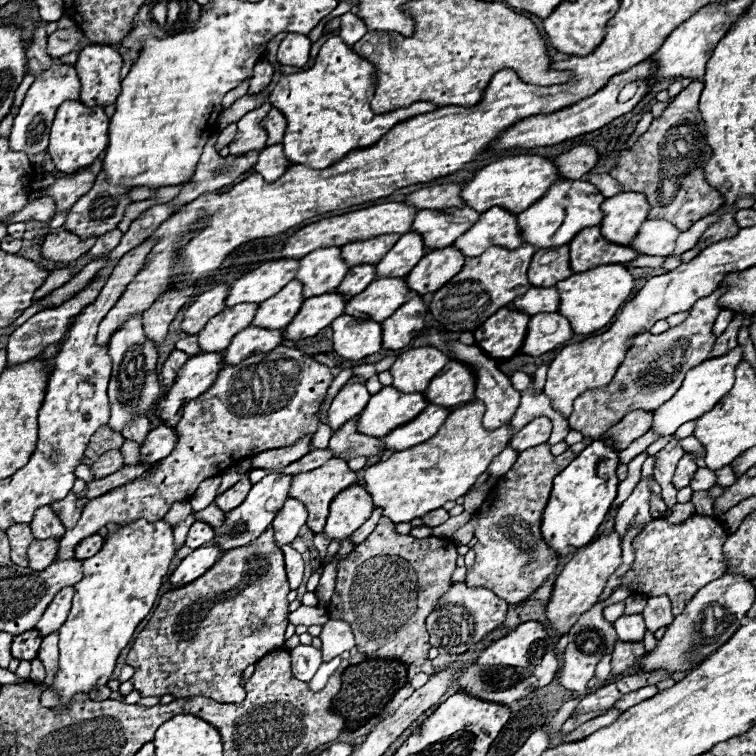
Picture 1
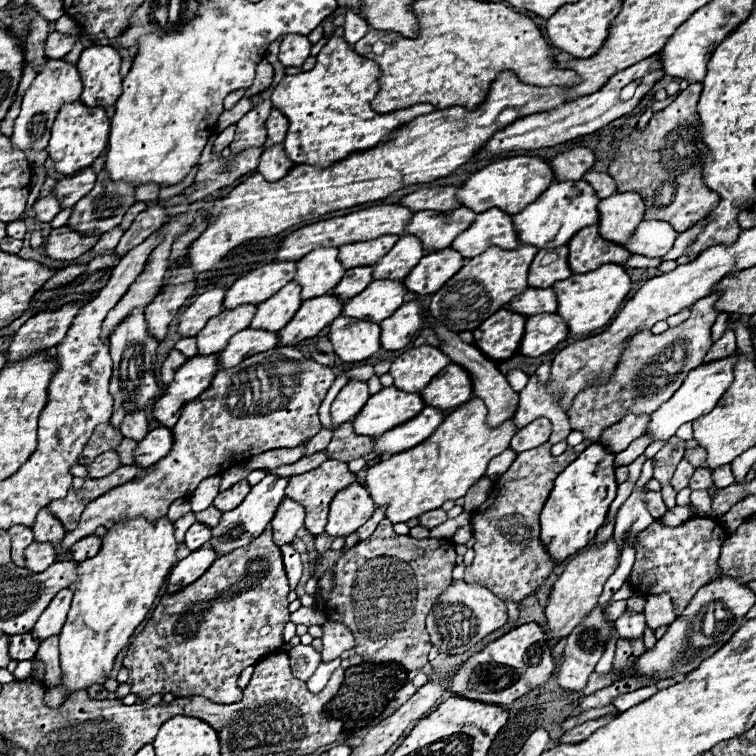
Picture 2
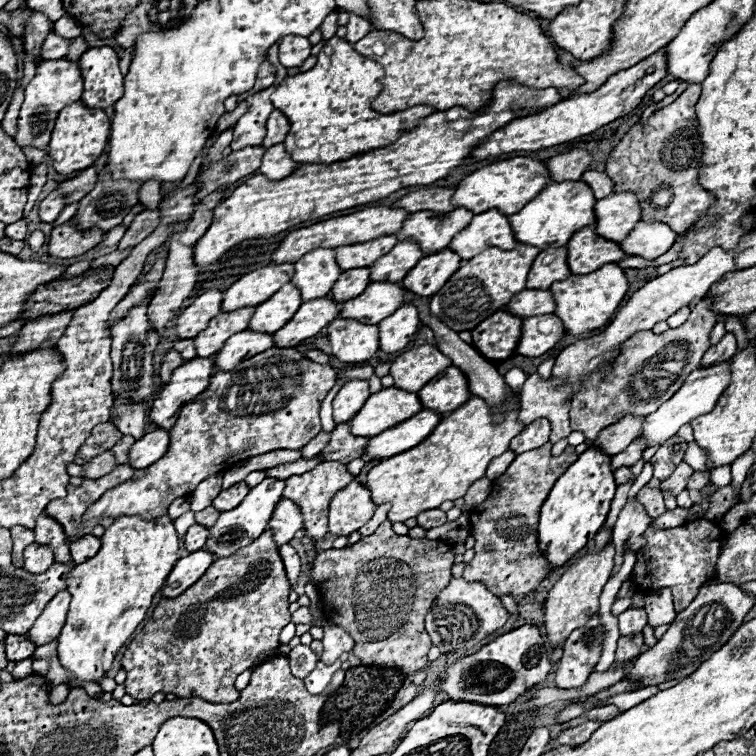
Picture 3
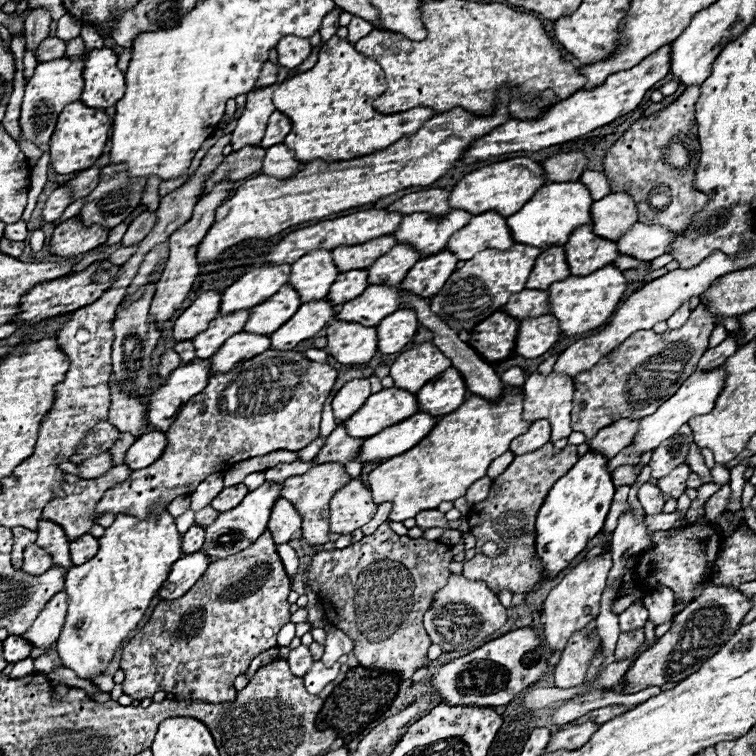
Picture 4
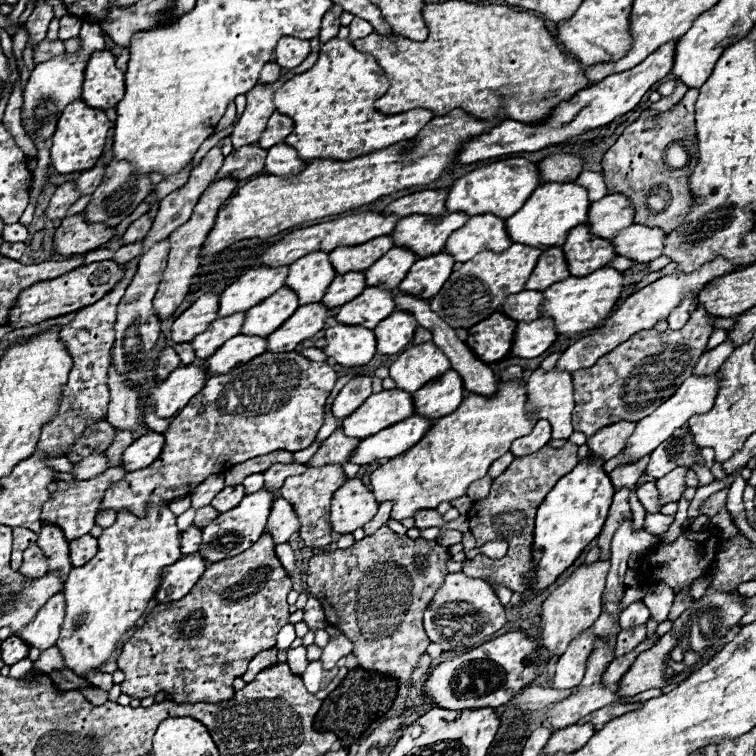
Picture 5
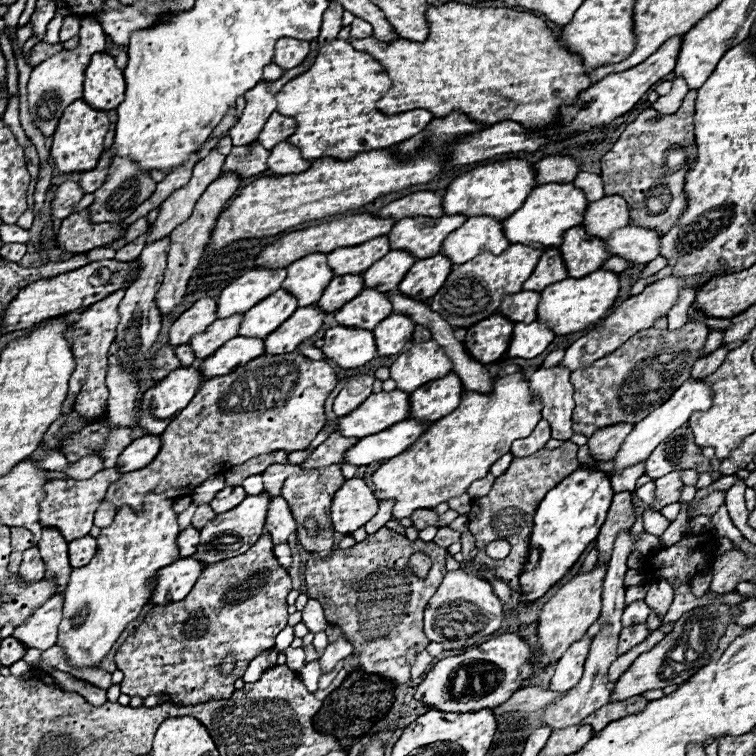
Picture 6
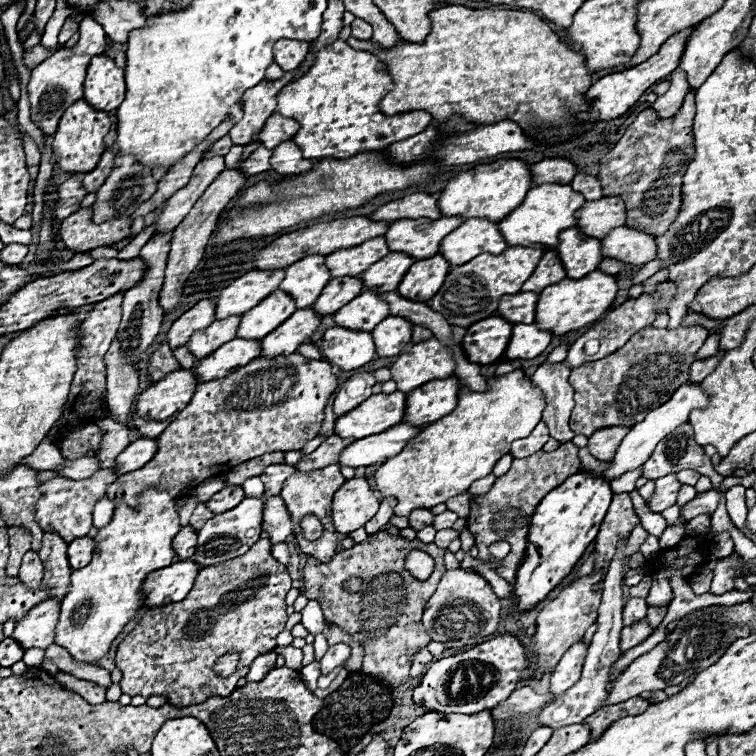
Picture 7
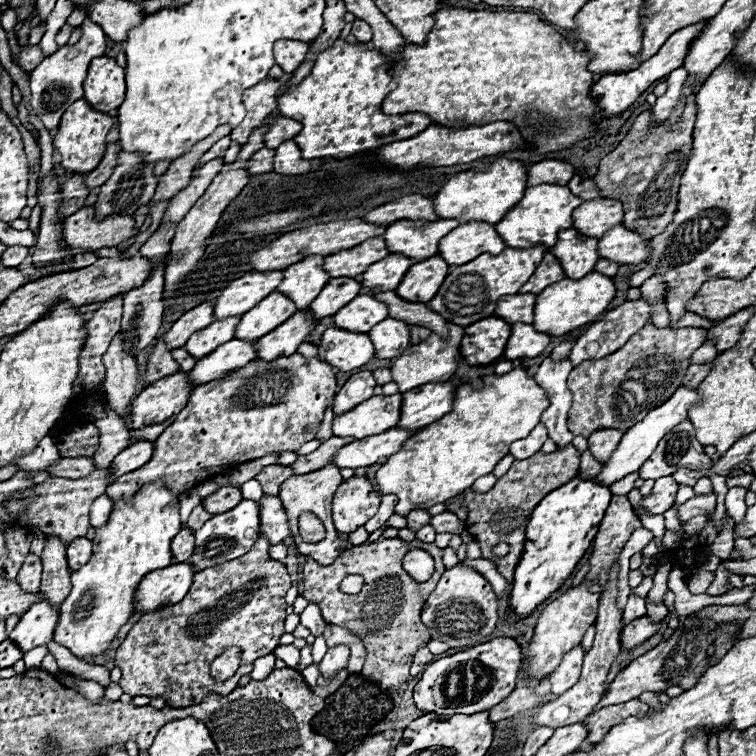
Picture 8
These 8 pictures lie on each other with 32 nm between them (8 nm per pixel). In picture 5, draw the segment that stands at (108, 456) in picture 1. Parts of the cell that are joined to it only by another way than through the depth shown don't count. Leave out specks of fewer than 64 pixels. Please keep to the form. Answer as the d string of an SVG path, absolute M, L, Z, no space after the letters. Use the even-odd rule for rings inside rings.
M98 454L98 456L88 456L84 460L80 460L80 464L74 464L74 472L72 476L76 480L88 480L88 478L94 478L102 472L106 472L110 466L108 466L108 456L104 454Z

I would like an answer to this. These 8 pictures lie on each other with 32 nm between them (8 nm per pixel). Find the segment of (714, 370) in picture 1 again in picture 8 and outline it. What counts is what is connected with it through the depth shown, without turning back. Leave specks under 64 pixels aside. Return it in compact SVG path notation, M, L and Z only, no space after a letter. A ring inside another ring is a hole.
M680 386L680 388L672 394L672 398L670 398L668 402L664 402L664 404L658 406L656 410L650 410L650 412L644 416L644 420L636 422L636 424L624 434L624 438L620 440L620 444L618 444L618 448L614 450L612 458L604 462L606 466L604 466L604 470L602 470L596 478L600 478L600 482L604 482L604 486L610 486L612 482L624 478L626 474L636 472L636 470L648 460L648 456L652 454L652 450L656 448L656 444L668 434L668 430L672 430L674 426L678 426L680 422L684 422L684 420L688 418L688 408L694 406L694 404L700 404L700 402L702 402L702 400L700 400L698 390Z

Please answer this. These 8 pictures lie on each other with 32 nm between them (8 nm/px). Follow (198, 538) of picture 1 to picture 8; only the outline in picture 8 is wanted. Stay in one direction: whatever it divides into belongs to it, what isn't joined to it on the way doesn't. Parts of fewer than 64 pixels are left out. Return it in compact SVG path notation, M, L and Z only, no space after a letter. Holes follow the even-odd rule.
M182 528L180 534L172 540L172 554L176 562L186 562L192 556L192 550L194 550L194 532Z

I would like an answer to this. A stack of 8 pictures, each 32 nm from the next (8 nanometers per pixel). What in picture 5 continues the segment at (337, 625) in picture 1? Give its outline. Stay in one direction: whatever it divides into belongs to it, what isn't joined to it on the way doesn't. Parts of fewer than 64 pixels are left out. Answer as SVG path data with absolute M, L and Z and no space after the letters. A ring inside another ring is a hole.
M338 632L334 638L328 640L328 644L326 644L324 652L322 652L320 662L324 664L326 670L330 670L330 668L334 668L334 664L336 664L342 656L348 656L350 652L352 652L352 642L350 642L342 632Z

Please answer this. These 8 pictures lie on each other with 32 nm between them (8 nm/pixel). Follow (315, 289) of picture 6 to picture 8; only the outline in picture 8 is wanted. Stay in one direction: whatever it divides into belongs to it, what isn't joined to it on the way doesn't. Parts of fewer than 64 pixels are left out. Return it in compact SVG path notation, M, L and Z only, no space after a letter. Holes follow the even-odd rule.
M304 258L304 262L296 262L296 266L284 270L284 282L280 282L278 292L286 294L298 308L308 308L328 280L324 258Z

